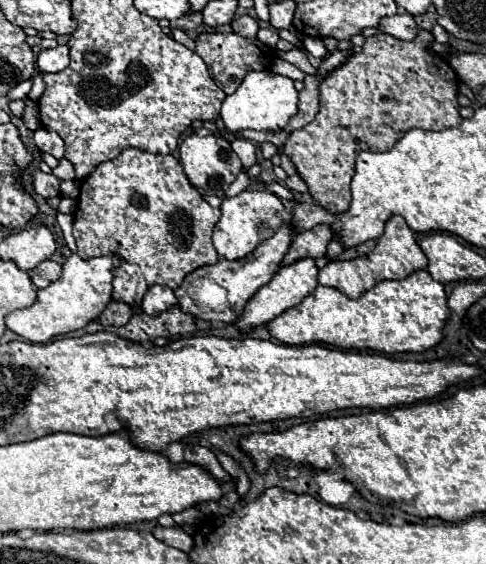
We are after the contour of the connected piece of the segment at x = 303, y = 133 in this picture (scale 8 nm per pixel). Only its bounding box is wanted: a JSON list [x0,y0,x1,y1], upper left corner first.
[283,30,463,214]

